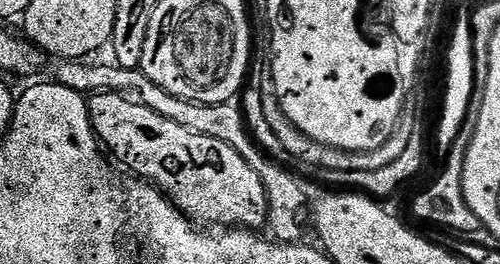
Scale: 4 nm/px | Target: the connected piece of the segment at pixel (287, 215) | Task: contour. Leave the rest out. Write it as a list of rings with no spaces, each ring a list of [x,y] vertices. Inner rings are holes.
[[[86,61],[61,62],[59,64],[61,66],[54,75],[55,80],[79,94],[88,95],[100,91],[116,92],[124,98],[124,101],[130,102],[132,105],[142,105],[152,109],[153,112],[160,113],[161,116],[168,117],[169,120],[176,121],[177,124],[184,125],[185,128],[190,128],[204,136],[216,137],[217,140],[232,145],[252,165],[260,177],[261,183],[265,185],[265,193],[269,199],[267,226],[269,232],[272,231],[270,232],[271,238],[279,243],[299,243],[303,240],[302,229],[298,226],[298,215],[306,203],[306,193],[301,183],[295,179],[296,175],[293,172],[274,165],[263,156],[265,154],[254,143],[245,124],[245,116],[237,104],[188,102],[186,99],[176,98],[175,95],[160,89],[140,69],[125,70],[112,63],[108,63],[108,65],[88,65],[88,63]]]

